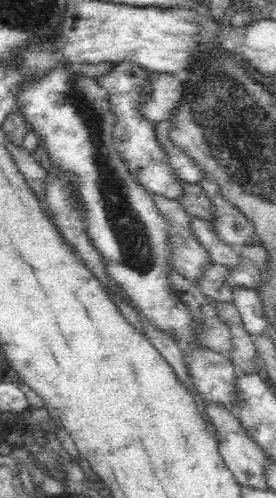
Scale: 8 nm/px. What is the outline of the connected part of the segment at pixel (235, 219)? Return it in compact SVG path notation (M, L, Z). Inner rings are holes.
M209 178L203 179L199 185L211 197L217 208L217 221L213 223L213 228L221 239L235 249L259 246L259 238L253 222L237 206L234 206L233 202L223 196L221 186Z

